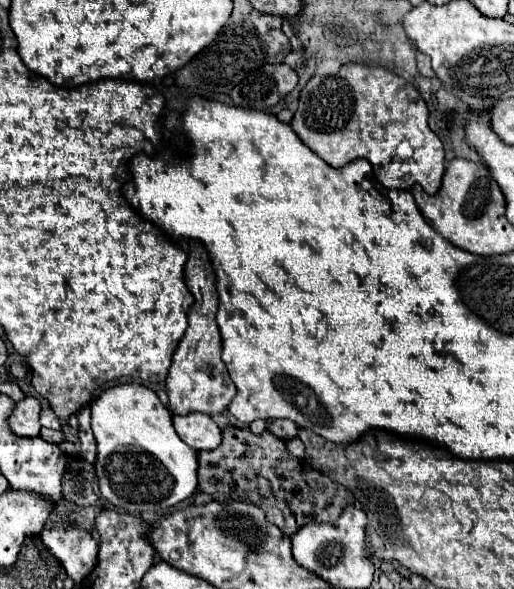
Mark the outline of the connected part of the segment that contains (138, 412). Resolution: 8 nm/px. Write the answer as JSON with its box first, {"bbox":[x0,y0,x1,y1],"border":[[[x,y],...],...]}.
{"bbox":[90,383,198,515],"border":[[[138,383],[116,385],[102,391],[100,397],[96,397],[90,403],[90,409],[92,409],[92,431],[98,443],[98,455],[94,463],[98,489],[100,495],[110,505],[124,509],[132,515],[162,513],[168,507],[174,507],[196,493],[196,485],[198,485],[196,451],[176,435],[170,421],[170,411],[160,403],[160,399],[152,389]]]}

